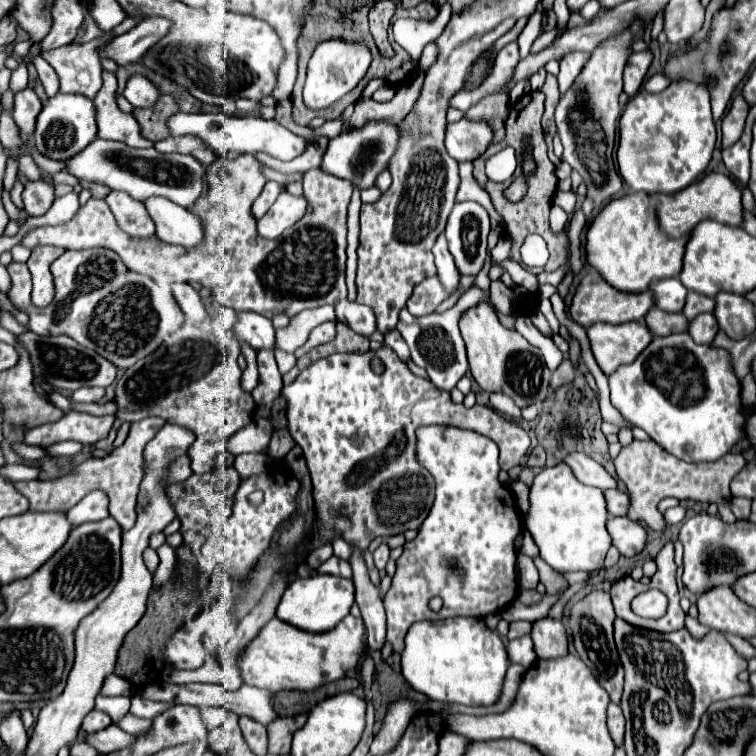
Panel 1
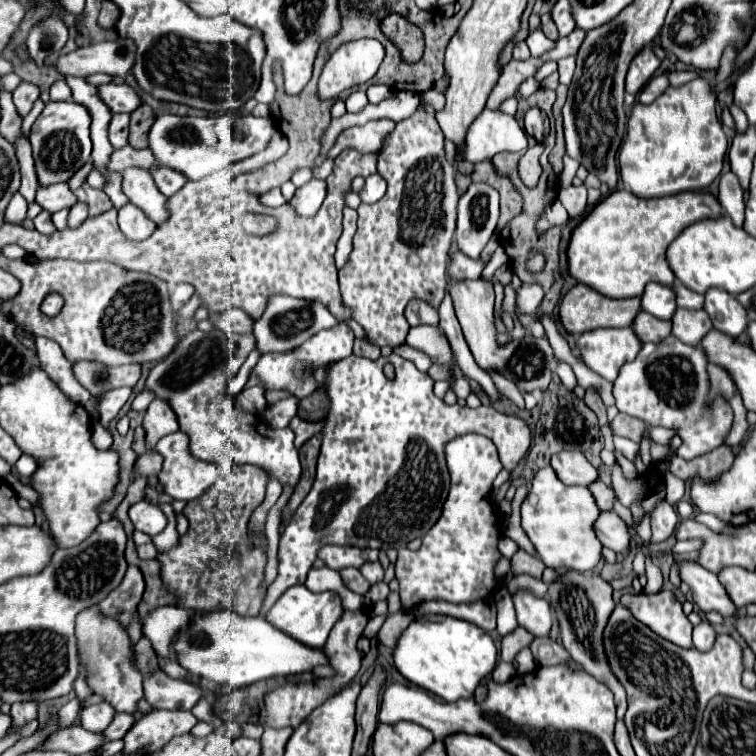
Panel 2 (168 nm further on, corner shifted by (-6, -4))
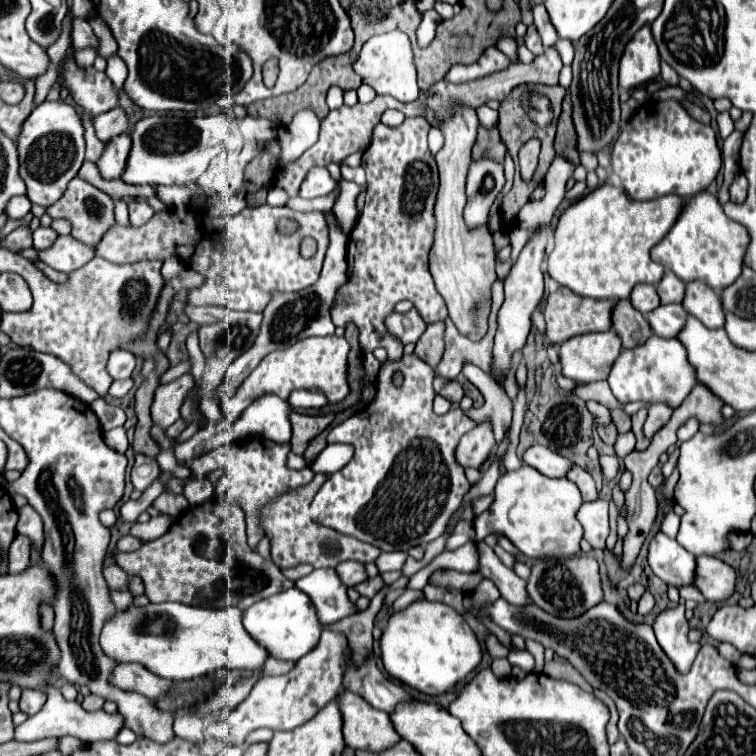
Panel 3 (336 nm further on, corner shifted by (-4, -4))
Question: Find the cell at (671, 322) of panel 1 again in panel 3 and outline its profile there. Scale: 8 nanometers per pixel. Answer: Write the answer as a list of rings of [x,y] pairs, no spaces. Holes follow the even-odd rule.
[[[616,300],[612,308],[612,328],[622,340],[622,348],[634,348],[652,334],[646,318],[636,312],[630,300]]]

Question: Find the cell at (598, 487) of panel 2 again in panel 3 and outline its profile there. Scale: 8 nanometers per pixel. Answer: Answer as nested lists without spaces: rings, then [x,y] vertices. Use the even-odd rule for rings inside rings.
[[[572,466],[572,468],[568,470],[566,476],[568,476],[574,484],[578,484],[578,488],[580,488],[584,500],[596,500],[596,498],[598,498],[594,480],[592,480],[592,476],[590,476],[584,468],[580,468],[580,466]]]

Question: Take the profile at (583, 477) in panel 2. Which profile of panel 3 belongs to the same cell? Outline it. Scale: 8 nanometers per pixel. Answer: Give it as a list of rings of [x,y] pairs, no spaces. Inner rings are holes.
[[[532,446],[524,452],[522,456],[522,464],[530,466],[530,468],[536,468],[538,472],[542,472],[544,476],[550,476],[550,478],[562,478],[566,476],[566,472],[570,470],[572,462],[544,446]]]

